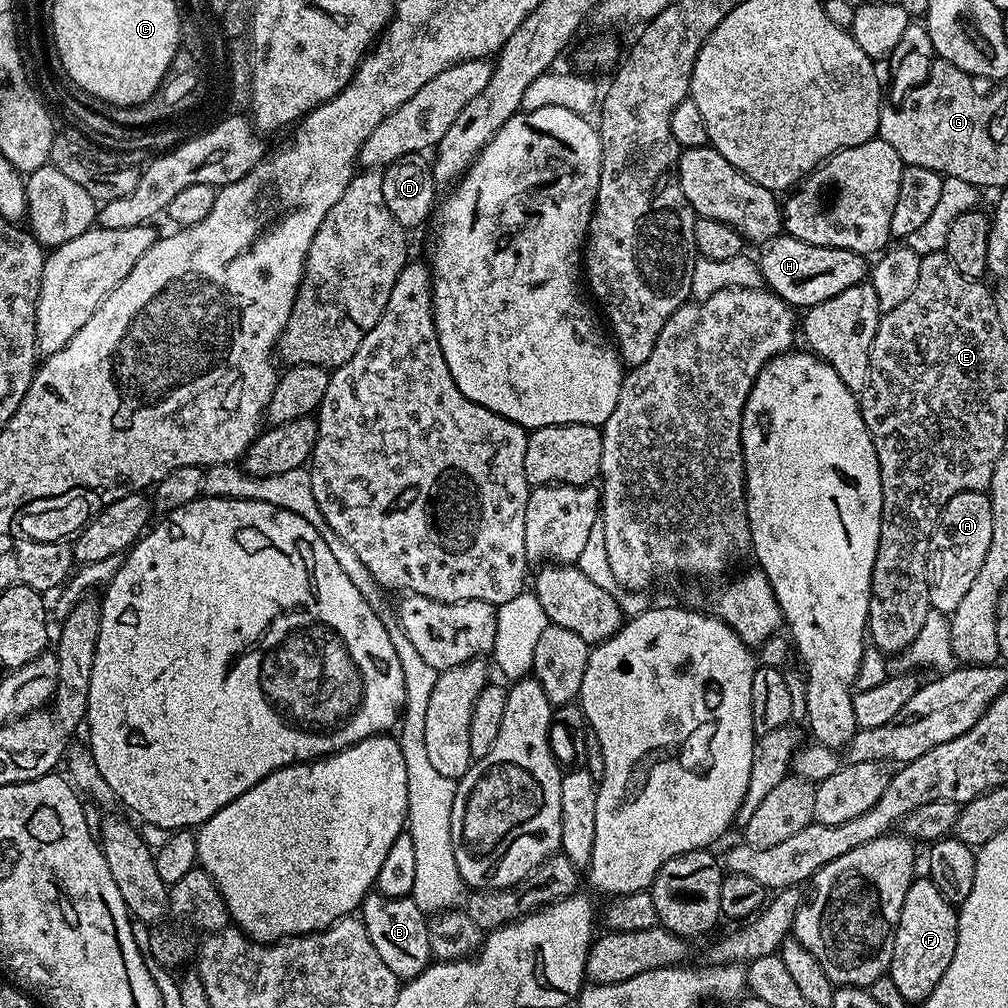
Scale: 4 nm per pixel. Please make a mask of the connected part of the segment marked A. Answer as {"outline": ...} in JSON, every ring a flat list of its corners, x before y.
{"outline":[[962,491,947,503,940,512,938,523,931,532,930,542,927,548,927,596,931,609,945,614,956,611,958,604,965,598,980,574,985,562,986,553,990,548,992,538,992,512,991,502,985,491]]}

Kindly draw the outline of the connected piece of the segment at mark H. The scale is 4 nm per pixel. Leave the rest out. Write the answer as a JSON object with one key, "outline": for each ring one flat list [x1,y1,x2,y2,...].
{"outline":[[781,234,763,245,761,252,764,253,758,256,760,279,767,291,781,296,796,310,812,308,815,304,826,302,826,298,834,298,834,294,842,294,842,290,850,290,850,286,865,283,866,280,865,257,854,250,814,246]]}

